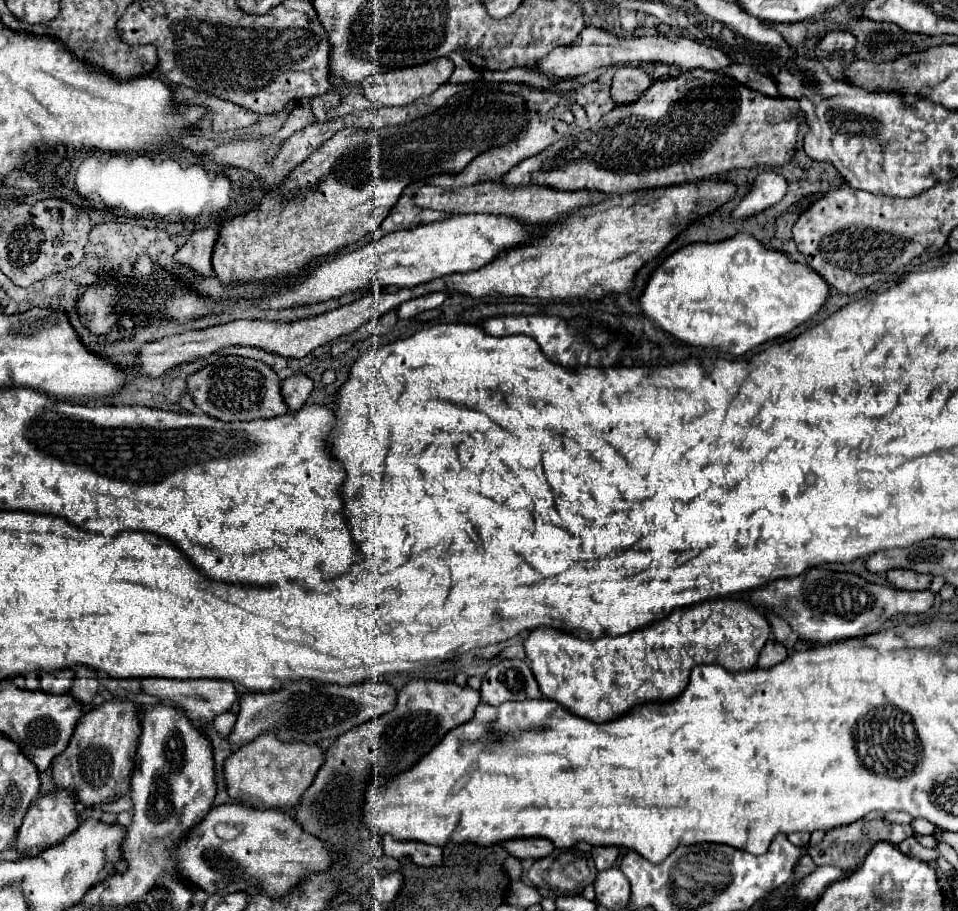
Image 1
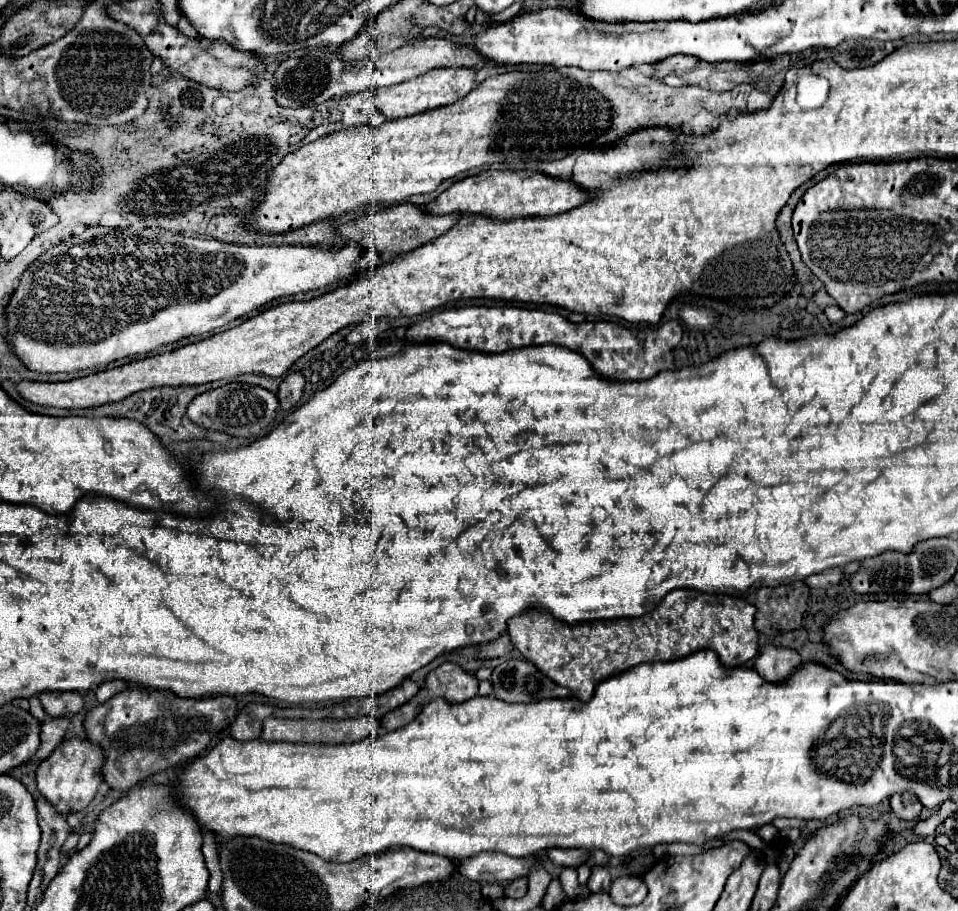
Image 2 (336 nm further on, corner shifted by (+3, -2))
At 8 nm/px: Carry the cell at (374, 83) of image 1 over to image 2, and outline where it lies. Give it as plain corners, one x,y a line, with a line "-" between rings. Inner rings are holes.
447,67
447,69
433,69
425,75
419,75
415,79
391,85
391,87
379,87
375,91
375,105
387,119
399,119
399,117
411,117
429,109
437,109
441,105
449,105
463,95
467,95
475,87
475,71
469,67

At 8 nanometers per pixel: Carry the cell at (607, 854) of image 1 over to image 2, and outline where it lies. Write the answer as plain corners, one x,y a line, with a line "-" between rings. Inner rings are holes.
593,867
591,877
587,881
587,889
591,893
599,893
599,891
609,891
609,885
611,885
609,871
605,867

